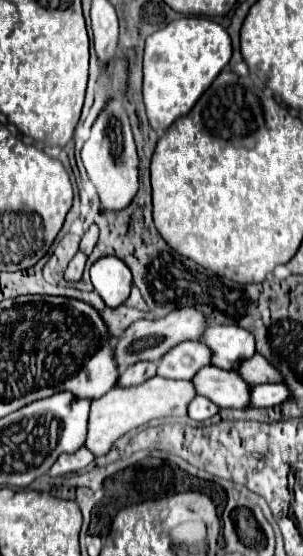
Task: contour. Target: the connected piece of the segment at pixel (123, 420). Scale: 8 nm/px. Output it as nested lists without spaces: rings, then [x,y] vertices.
[[[153,376],[151,380],[131,386],[131,388],[113,388],[105,396],[91,402],[91,414],[87,424],[87,440],[85,448],[91,450],[97,458],[105,456],[115,440],[119,440],[129,430],[147,424],[155,418],[167,416],[187,416],[187,404],[195,398],[193,384],[187,380],[169,380],[161,376]]]

